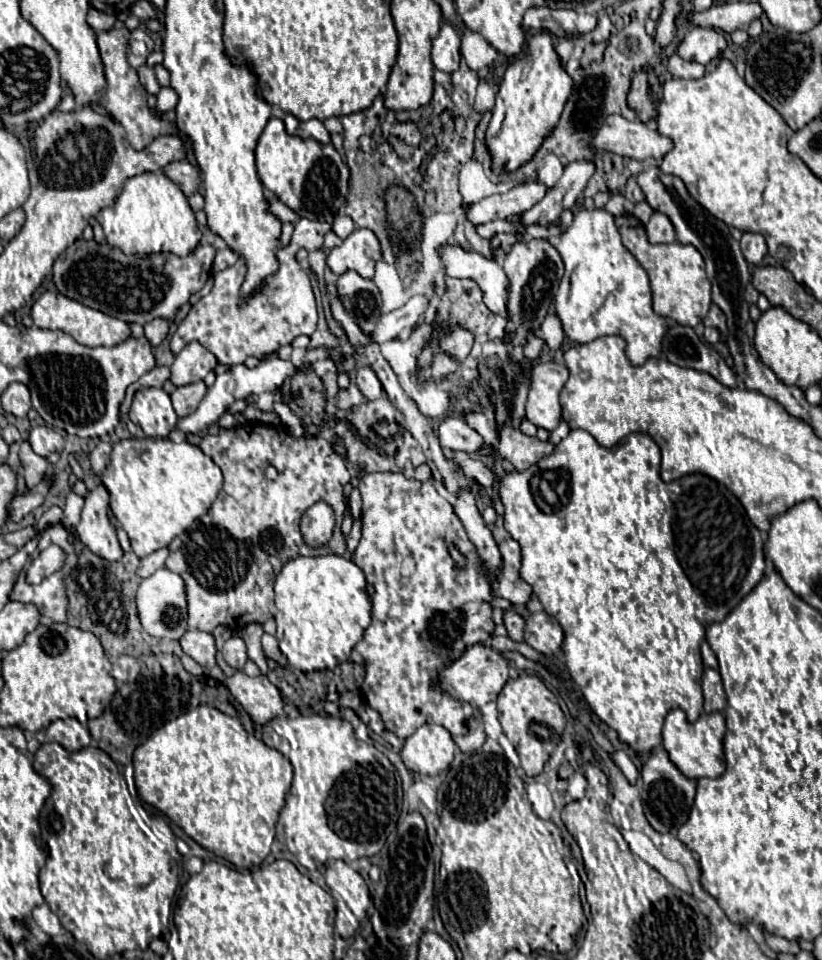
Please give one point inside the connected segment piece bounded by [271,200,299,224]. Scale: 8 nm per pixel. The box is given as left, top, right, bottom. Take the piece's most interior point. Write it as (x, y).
(280, 210)

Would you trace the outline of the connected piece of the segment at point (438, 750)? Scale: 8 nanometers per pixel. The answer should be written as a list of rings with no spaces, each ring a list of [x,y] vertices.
[[[425,724],[417,728],[401,748],[401,760],[405,766],[415,774],[427,776],[443,772],[453,762],[453,754],[455,742],[449,730],[437,724]]]

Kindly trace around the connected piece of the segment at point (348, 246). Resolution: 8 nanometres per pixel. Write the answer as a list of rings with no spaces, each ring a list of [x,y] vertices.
[[[357,228],[353,230],[341,246],[333,248],[327,254],[327,266],[335,274],[345,274],[347,270],[355,270],[363,278],[373,278],[375,262],[381,258],[381,248],[371,230]]]

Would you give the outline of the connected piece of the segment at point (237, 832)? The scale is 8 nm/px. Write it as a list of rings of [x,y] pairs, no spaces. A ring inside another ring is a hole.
[[[197,706],[155,730],[149,740],[135,750],[133,766],[139,798],[169,816],[197,844],[215,856],[229,860],[237,870],[247,870],[267,858],[275,838],[279,812],[283,810],[291,788],[293,768],[283,754],[245,732],[237,718],[231,718],[213,706]]]

